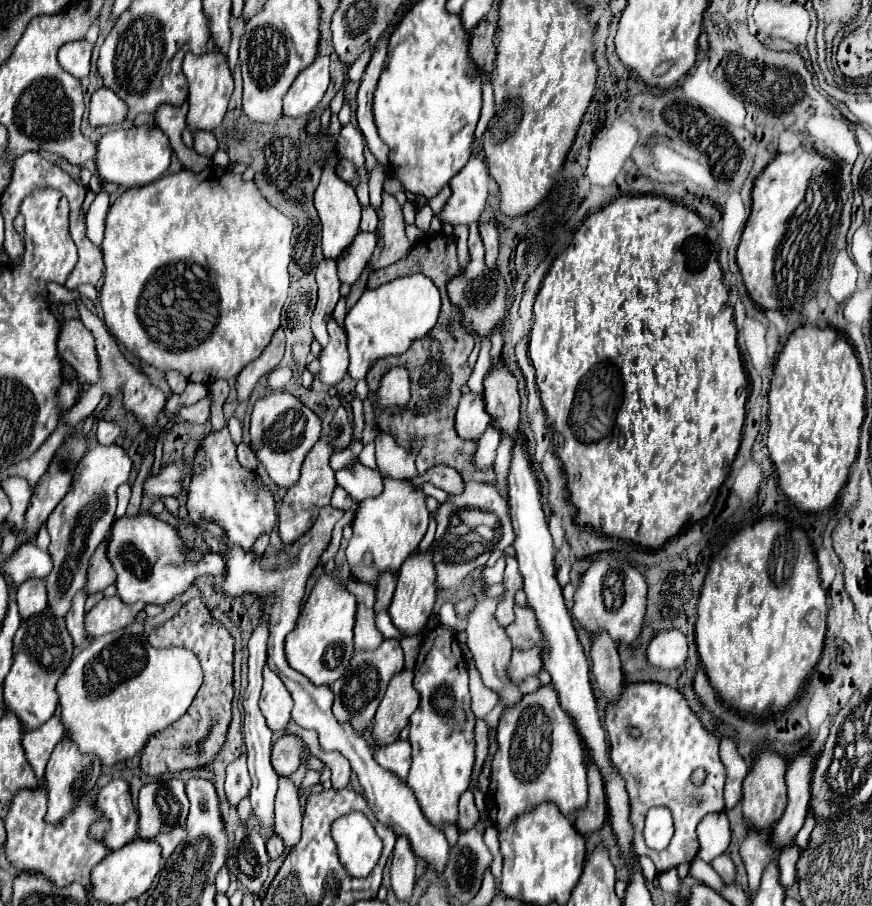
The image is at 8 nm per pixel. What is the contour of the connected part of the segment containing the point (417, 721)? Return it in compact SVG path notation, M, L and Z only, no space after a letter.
M436 626L424 638L414 674L414 688L420 694L420 706L410 718L412 768L406 784L420 802L422 814L434 826L442 826L444 822L456 822L458 798L470 786L474 764L474 724L466 720L468 668L460 650L456 652L452 630Z

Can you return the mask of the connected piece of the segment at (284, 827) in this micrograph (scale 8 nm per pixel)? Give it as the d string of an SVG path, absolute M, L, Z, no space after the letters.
M280 778L274 802L274 830L282 836L286 848L300 840L300 826L302 810L298 812L298 790L290 778Z

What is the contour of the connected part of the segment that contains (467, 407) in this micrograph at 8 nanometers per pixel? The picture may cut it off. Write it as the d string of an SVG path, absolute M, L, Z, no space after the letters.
M466 392L460 398L456 410L456 432L466 440L478 440L490 424L490 414L486 410L484 398L480 394Z

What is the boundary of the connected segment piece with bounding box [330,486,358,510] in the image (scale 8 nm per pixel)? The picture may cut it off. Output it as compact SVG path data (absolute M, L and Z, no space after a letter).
M336 486L336 490L334 490L334 494L332 494L332 502L330 502L334 508L340 508L340 510L348 510L348 508L358 508L350 498L348 498L348 494L346 494L346 490L342 490L340 486Z

